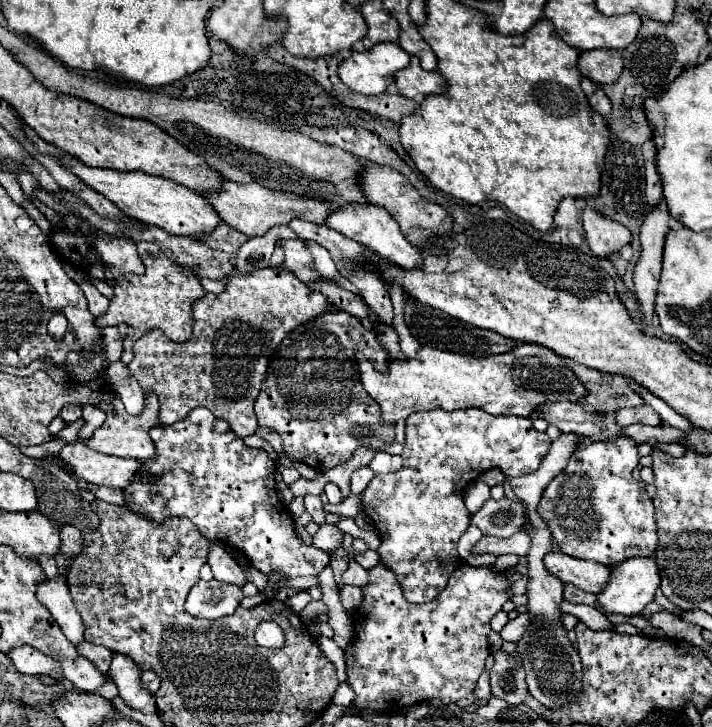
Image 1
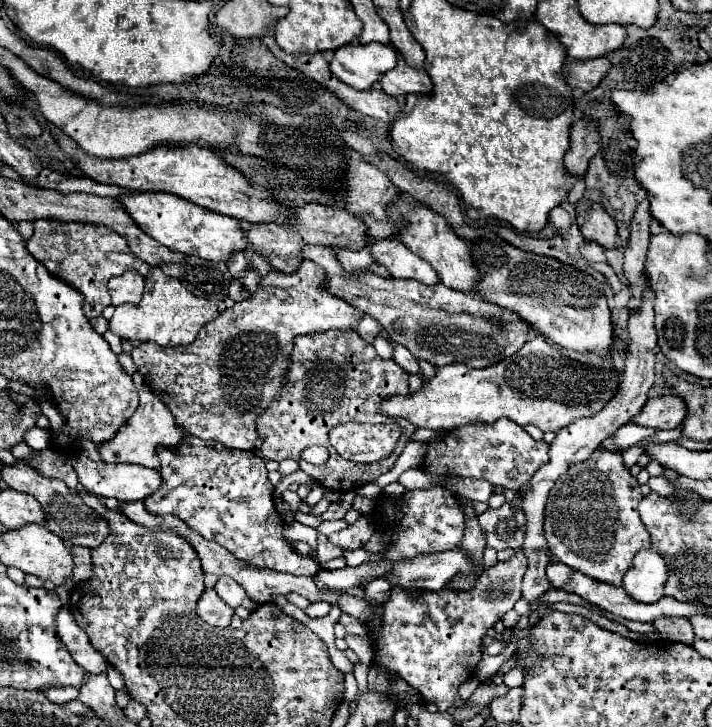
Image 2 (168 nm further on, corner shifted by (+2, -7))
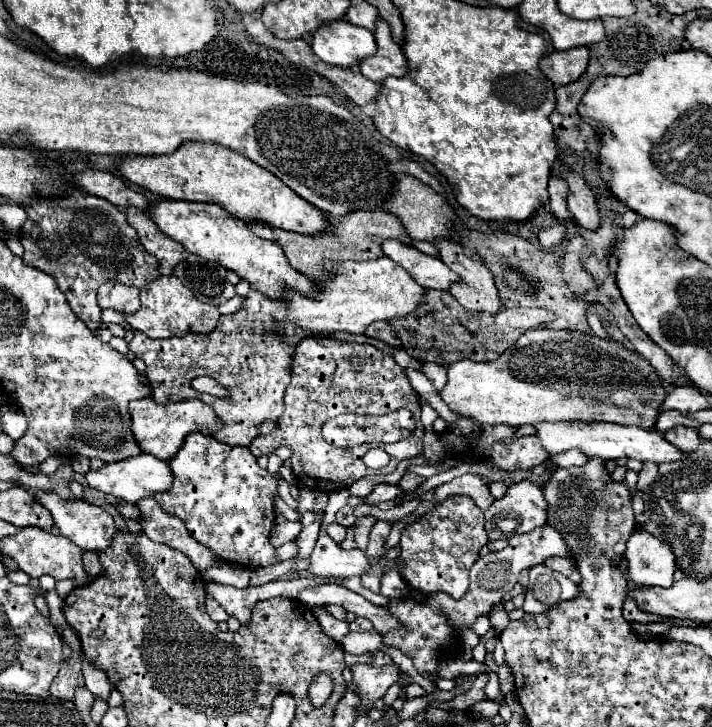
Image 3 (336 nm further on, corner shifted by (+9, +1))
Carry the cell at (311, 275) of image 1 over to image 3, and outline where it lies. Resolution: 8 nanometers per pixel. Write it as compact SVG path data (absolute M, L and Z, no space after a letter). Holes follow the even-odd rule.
M426 291L424 307L418 307L418 313L412 313L402 319L390 321L390 325L398 331L402 347L408 355L422 363L438 363L448 367L458 359L470 361L496 361L508 347L512 347L518 337L536 327L544 327L546 323L554 321L556 315L548 309L502 309L498 315L490 313L476 313L470 315L450 291Z

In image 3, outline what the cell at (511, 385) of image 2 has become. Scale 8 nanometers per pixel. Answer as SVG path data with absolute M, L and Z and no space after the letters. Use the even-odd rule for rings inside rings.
M530 329L518 341L522 343L516 343L510 347L510 351L504 351L496 361L474 363L470 359L462 359L452 363L448 367L448 383L440 393L444 403L458 415L476 419L482 425L506 423L520 427L524 423L534 425L538 421L608 421L620 425L638 425L646 431L654 429L668 387L650 367L648 359L642 359L642 355L636 351L622 343L606 341L580 331Z

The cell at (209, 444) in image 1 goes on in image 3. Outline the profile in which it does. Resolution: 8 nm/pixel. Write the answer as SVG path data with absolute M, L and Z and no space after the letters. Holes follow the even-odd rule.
M190 433L184 445L180 447L178 455L170 461L170 467L174 473L172 489L154 495L162 511L184 521L188 533L198 543L212 549L222 561L230 565L254 569L276 563L276 555L274 555L276 549L270 543L270 529L276 517L272 515L272 499L278 495L278 473L270 475L268 469L262 469L248 447L230 447L226 443L220 443L212 435L204 435L204 433Z

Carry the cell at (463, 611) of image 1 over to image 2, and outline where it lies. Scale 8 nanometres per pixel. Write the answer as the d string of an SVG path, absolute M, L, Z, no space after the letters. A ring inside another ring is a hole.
M517 551L509 561L497 563L491 569L483 571L475 579L475 587L469 591L455 591L451 587L445 587L441 591L425 591L423 597L415 599L407 595L403 589L393 587L387 603L383 605L381 623L373 623L371 639L375 643L375 663L369 669L369 691L379 693L381 697L391 697L391 685L395 679L405 681L417 695L421 695L423 703L435 703L439 711L449 711L459 699L459 687L469 679L469 675L475 673L477 663L483 655L483 637L487 635L487 629L497 623L507 611L513 609L513 605L521 599L521 579L527 569L527 559L523 551Z

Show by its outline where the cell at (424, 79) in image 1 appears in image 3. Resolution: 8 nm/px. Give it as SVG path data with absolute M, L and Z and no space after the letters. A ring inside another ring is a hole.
M378 19L376 23L376 29L374 29L374 37L376 37L376 53L372 57L366 57L362 59L362 63L358 65L360 67L360 73L366 77L366 79L372 79L372 81L384 81L386 77L404 77L406 75L406 57L400 49L400 45L396 45L392 41L392 35L390 35L390 27L384 19Z

